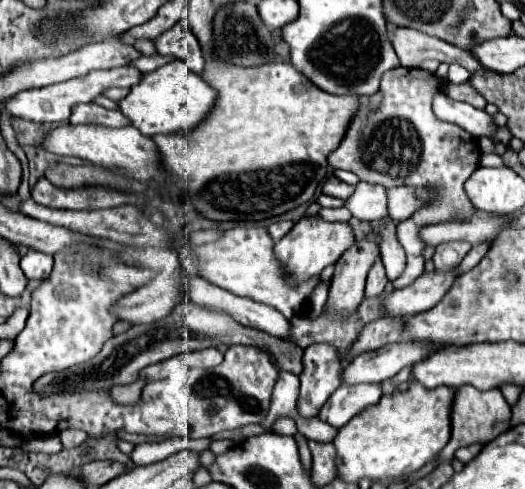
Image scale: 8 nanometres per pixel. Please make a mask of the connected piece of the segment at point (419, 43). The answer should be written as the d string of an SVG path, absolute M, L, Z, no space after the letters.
M396 28L390 42L400 58L400 64L406 68L418 68L420 62L426 58L436 58L446 64L458 62L470 72L478 72L482 68L470 52L464 52L454 44L442 42L434 36L426 36L412 28Z

